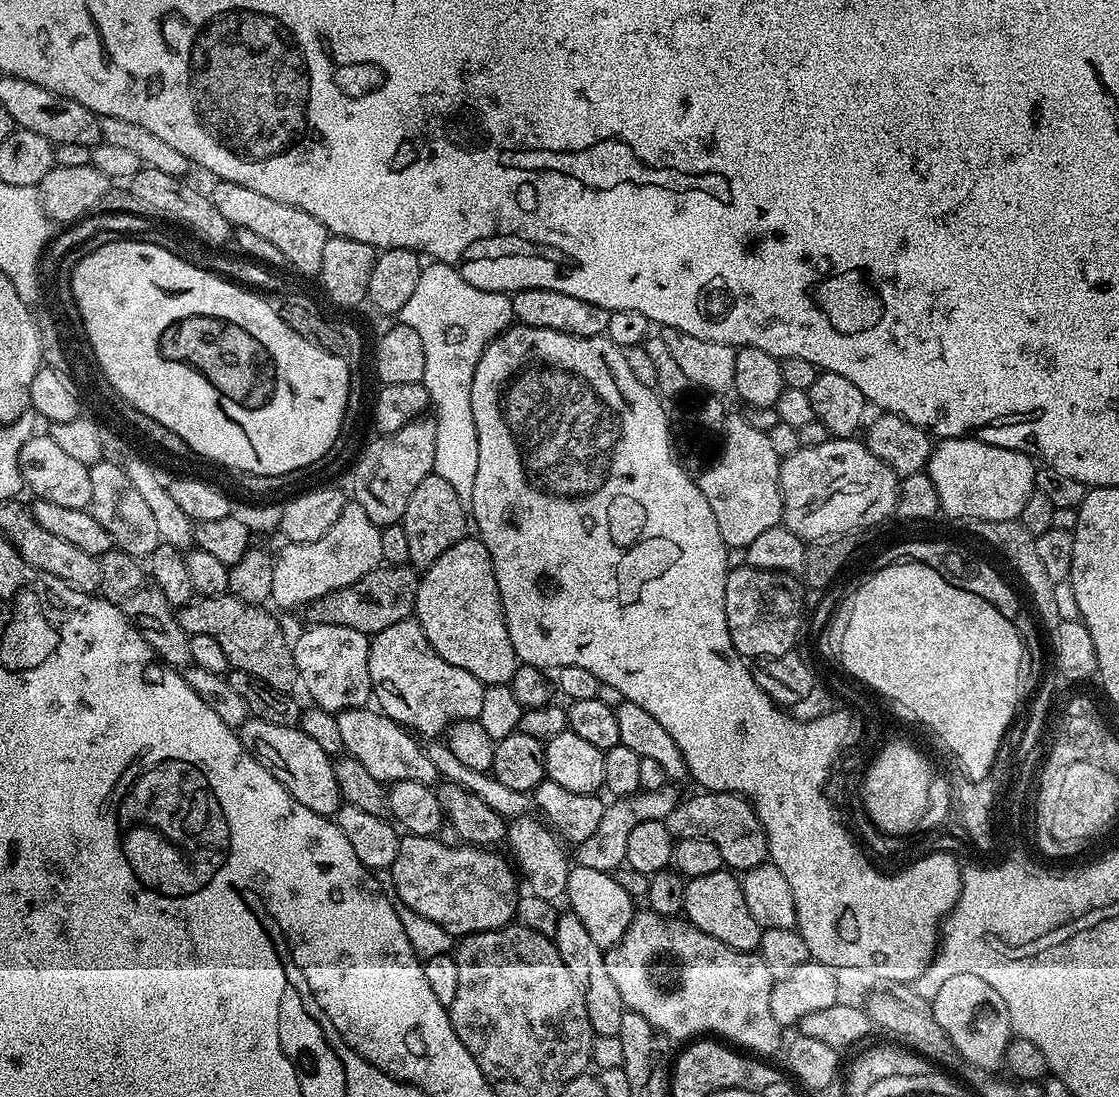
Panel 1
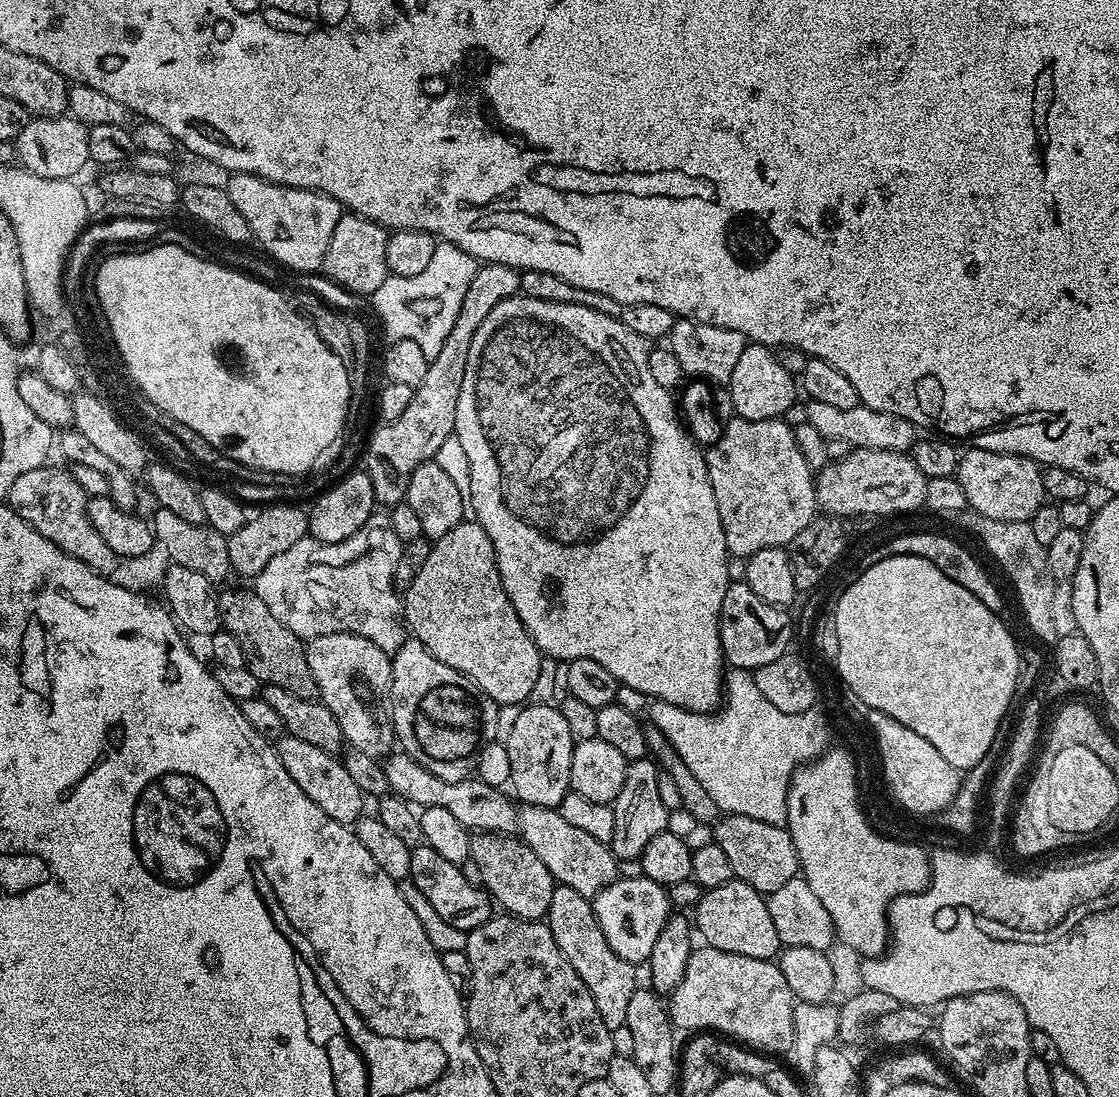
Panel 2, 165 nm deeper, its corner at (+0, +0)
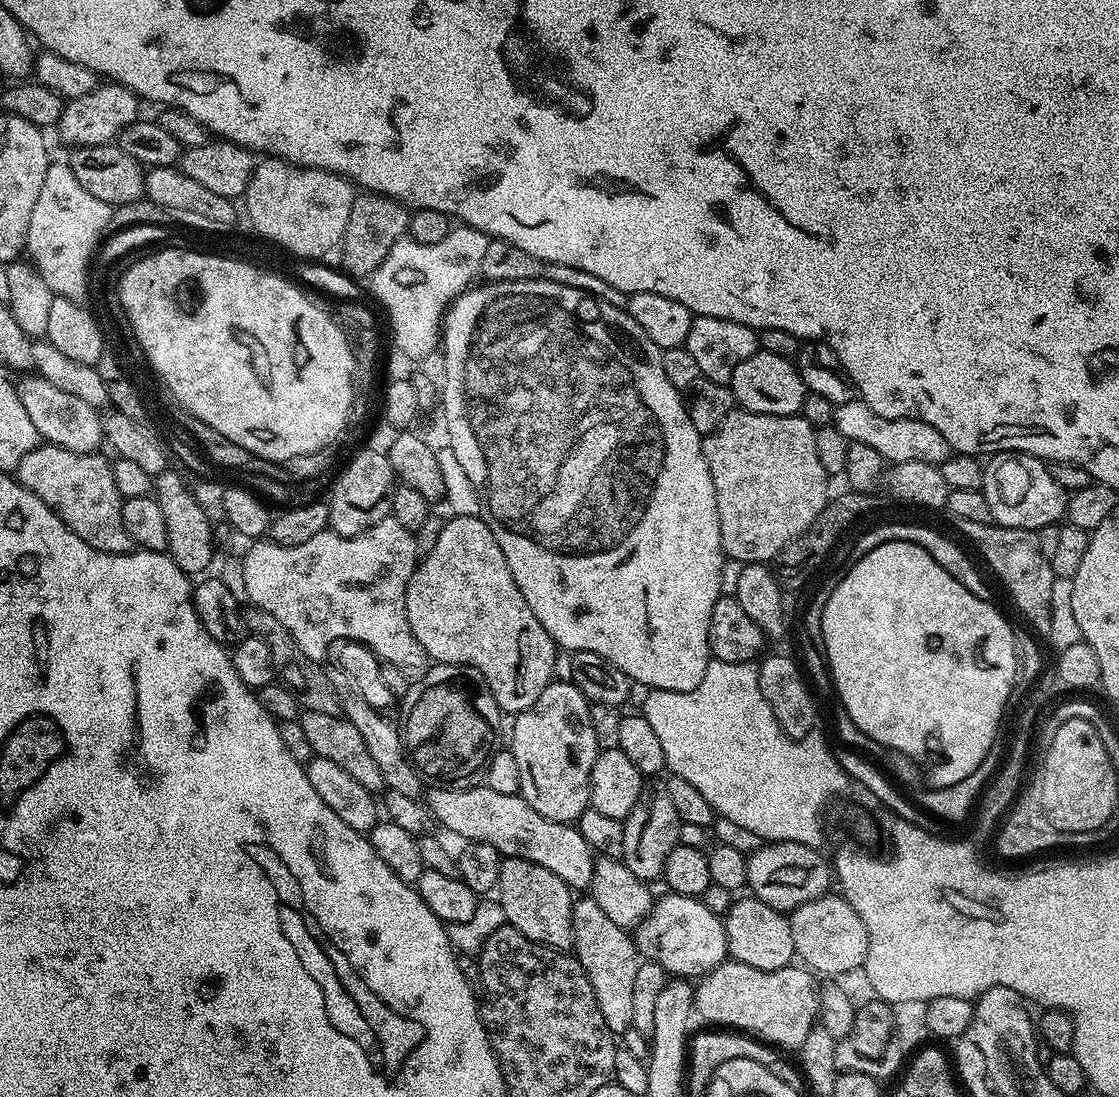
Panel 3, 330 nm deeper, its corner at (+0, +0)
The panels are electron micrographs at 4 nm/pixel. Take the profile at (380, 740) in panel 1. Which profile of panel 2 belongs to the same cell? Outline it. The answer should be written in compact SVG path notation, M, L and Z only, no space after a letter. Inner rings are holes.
M403 750L393 751L387 757L384 773L388 779L389 789L396 796L421 809L442 806L442 810L450 810L450 814L454 814L454 818L458 818L458 822L462 822L462 826L473 833L503 832L512 834L517 831L517 805L511 799L508 801L503 796L505 793L501 789L492 788L479 778L446 782L442 778L430 774L430 770L426 770L426 766L422 766L414 758L410 758Z

